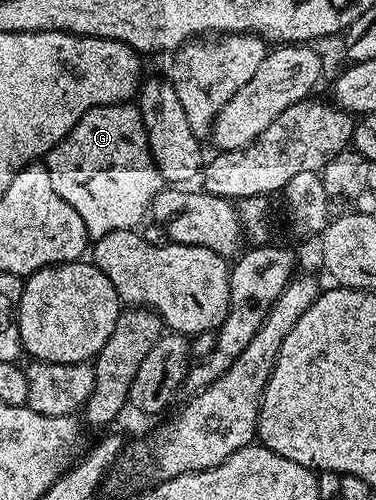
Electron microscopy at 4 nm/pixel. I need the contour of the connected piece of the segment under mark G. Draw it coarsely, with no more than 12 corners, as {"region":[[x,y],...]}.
{"region":[[139,106],[87,111],[48,152],[92,241],[165,186]]}

